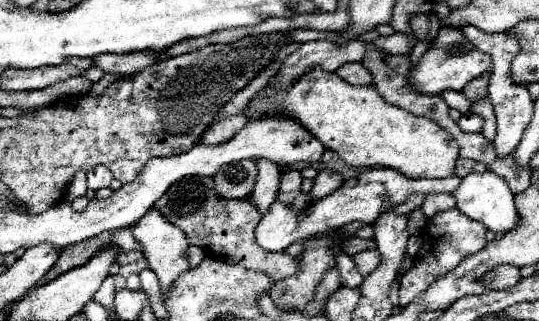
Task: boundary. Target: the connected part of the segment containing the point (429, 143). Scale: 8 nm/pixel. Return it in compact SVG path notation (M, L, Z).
M313 67L301 75L301 81L293 81L289 89L279 89L277 85L265 85L255 97L249 101L249 119L257 119L263 115L285 115L295 119L305 127L313 137L317 137L327 149L335 151L347 165L353 167L389 167L401 171L405 177L449 177L453 175L455 161L459 157L459 147L455 139L443 131L437 123L427 117L417 117L397 105L387 103L379 91L371 87L353 87L345 83L337 73L321 71L321 67Z

